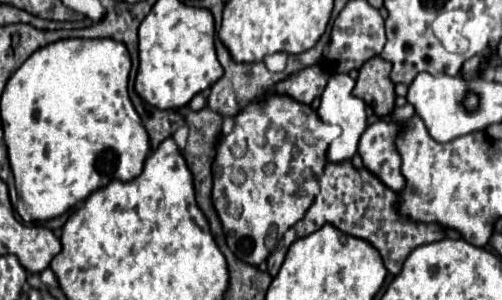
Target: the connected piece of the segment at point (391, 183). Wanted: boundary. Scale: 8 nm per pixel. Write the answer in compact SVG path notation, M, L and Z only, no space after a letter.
M379 120L367 126L357 146L357 152L363 158L363 166L371 174L377 174L377 178L381 178L387 187L397 193L406 184L400 170L401 156L395 146L401 128L403 124L397 120Z

